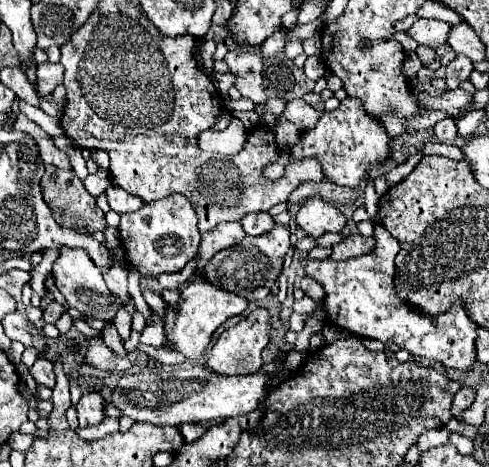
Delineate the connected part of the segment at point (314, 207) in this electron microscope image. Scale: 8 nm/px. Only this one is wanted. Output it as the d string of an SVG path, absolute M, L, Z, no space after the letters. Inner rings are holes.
M307 199L299 207L295 221L315 239L323 233L341 233L347 223L345 215L333 203L323 199Z

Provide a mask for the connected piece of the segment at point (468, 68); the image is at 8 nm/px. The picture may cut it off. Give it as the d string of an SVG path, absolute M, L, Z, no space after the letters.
M457 55L447 67L445 67L445 81L449 89L459 87L459 83L463 83L473 71L473 63L465 57L465 55Z

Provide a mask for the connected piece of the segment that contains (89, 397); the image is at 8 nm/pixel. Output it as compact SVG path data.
M91 391L91 393L85 393L79 399L75 409L77 409L77 415L79 415L79 425L81 427L97 425L105 417L105 399L97 391Z

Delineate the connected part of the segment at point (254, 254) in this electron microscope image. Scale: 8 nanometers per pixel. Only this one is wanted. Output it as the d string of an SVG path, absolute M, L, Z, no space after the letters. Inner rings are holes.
M275 225L273 231L261 235L261 237L245 237L239 245L233 245L229 249L219 251L203 269L203 275L217 285L219 289L225 289L229 293L241 295L247 301L261 301L269 295L273 283L277 281L281 269L283 269L283 257L287 249L291 247L289 243L289 227L285 229L283 225Z

